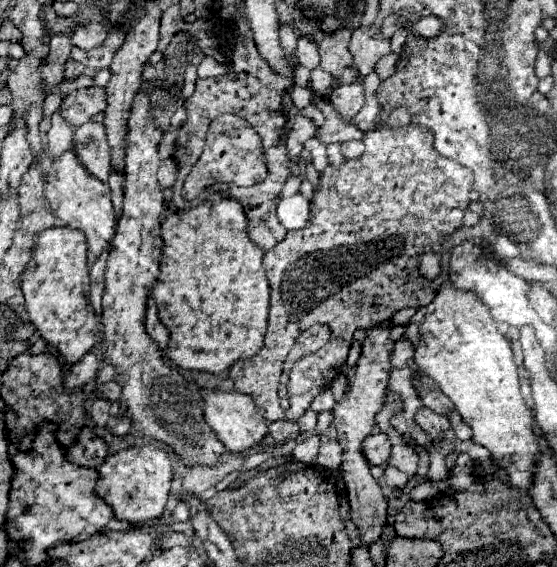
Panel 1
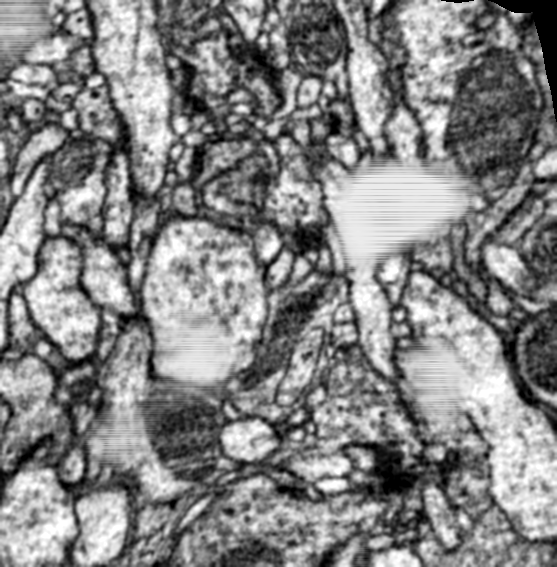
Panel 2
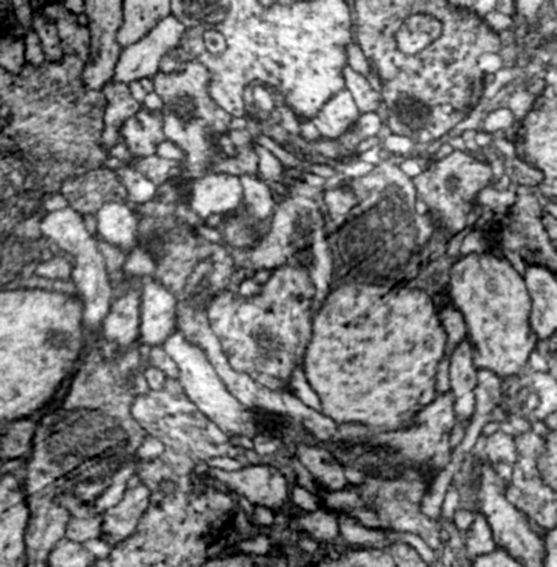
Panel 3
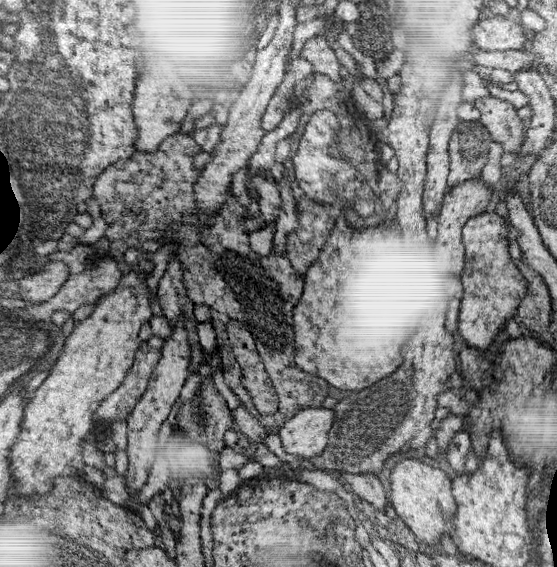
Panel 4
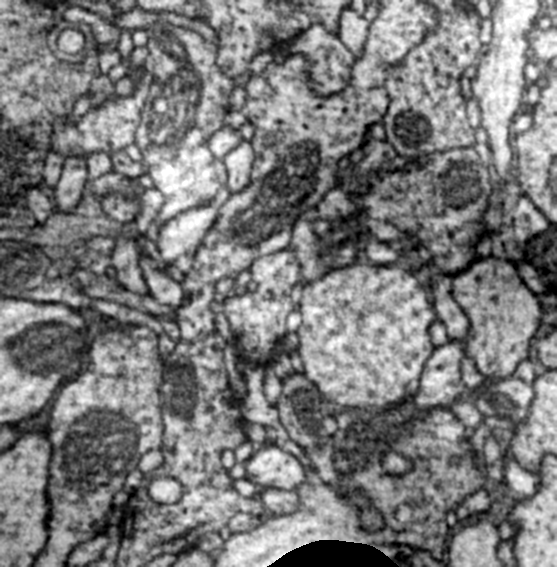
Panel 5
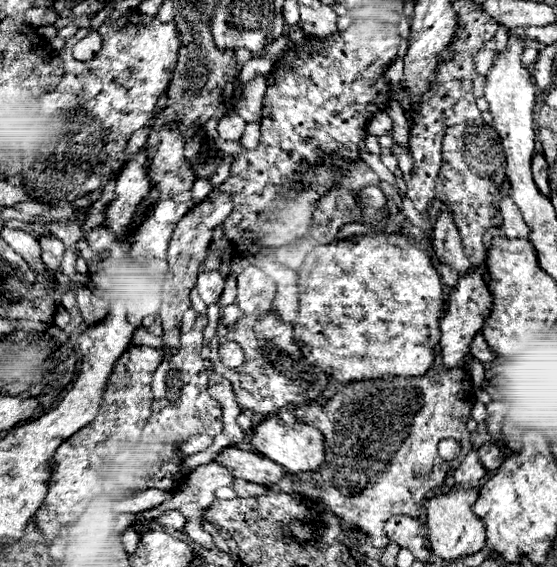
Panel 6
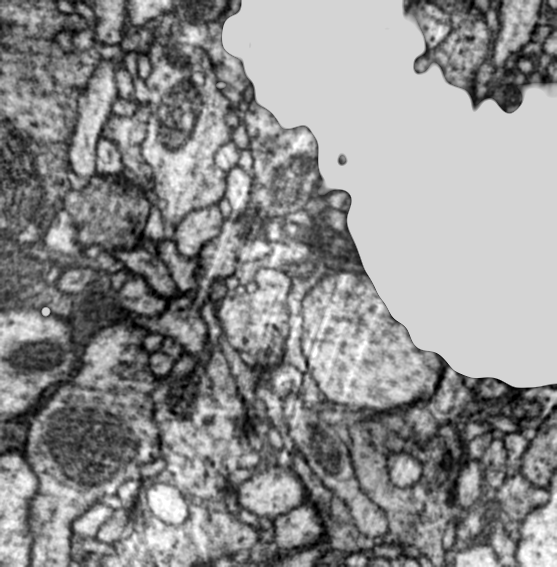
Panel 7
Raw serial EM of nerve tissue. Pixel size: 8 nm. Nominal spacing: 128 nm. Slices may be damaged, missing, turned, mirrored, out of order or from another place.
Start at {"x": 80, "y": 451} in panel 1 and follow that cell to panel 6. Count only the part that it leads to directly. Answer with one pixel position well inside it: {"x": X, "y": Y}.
{"x": 494, "y": 459}

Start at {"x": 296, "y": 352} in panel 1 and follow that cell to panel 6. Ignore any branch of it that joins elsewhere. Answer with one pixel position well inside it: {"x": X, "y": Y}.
{"x": 233, "y": 357}

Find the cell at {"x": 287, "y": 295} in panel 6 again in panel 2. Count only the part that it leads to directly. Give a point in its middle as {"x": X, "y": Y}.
{"x": 277, "y": 274}

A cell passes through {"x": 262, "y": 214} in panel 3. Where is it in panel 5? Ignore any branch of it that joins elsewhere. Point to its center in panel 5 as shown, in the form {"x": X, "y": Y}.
{"x": 239, "y": 162}

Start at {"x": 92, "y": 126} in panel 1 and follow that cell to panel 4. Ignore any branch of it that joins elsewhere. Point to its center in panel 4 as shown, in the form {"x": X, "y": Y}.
{"x": 471, "y": 145}

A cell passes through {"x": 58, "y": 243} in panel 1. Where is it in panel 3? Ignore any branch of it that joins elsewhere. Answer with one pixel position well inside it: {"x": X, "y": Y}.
{"x": 494, "y": 299}

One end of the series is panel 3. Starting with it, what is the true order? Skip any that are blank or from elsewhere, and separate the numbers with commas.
3, 7, 5, 6, 2, 4, 1

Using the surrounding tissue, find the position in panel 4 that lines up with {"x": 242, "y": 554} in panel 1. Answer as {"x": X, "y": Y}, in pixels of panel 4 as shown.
{"x": 312, "y": 537}

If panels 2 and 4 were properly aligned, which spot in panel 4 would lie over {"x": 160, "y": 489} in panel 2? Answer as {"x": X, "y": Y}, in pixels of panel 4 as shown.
{"x": 373, "y": 481}

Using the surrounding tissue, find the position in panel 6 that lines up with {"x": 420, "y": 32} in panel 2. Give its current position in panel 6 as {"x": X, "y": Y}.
{"x": 149, "y": 26}

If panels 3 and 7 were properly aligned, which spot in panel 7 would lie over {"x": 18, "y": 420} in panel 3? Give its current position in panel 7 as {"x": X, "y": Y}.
{"x": 16, "y": 419}

